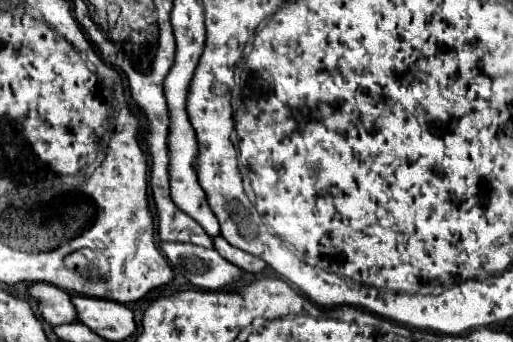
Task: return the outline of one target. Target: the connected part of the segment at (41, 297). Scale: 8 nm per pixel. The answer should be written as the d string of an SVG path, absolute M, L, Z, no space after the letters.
M40 282L40 284L32 284L28 288L28 294L38 300L42 318L46 322L50 322L52 326L70 324L76 320L76 308L74 308L68 292Z

